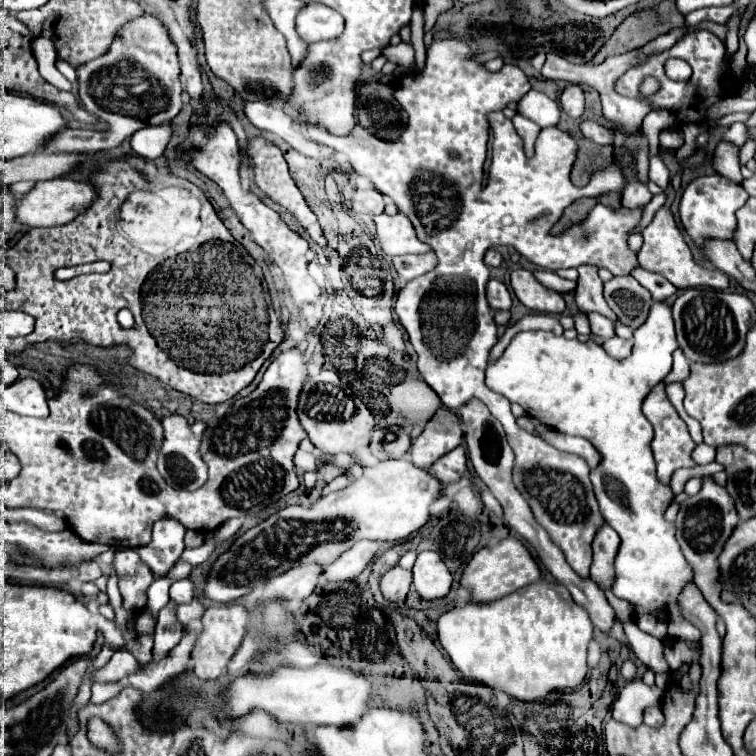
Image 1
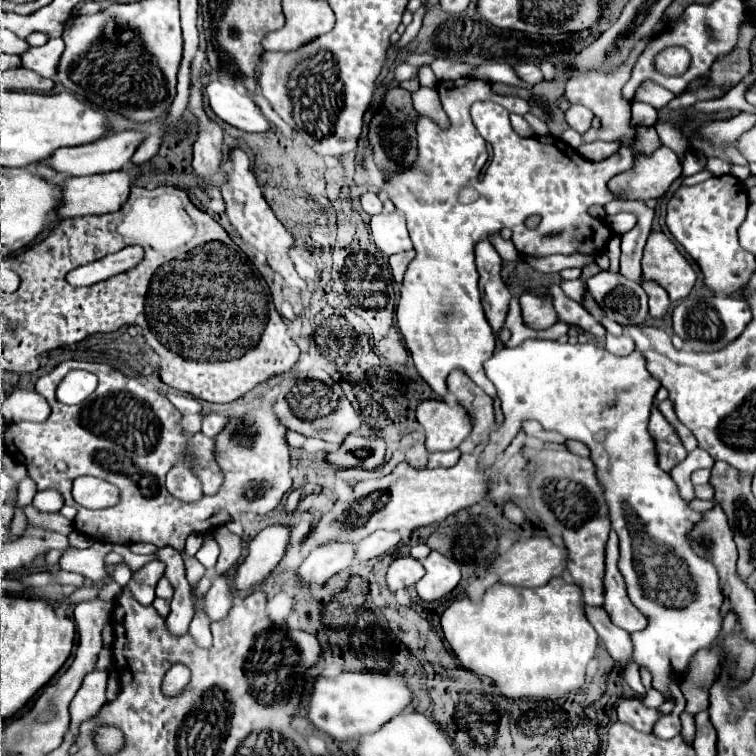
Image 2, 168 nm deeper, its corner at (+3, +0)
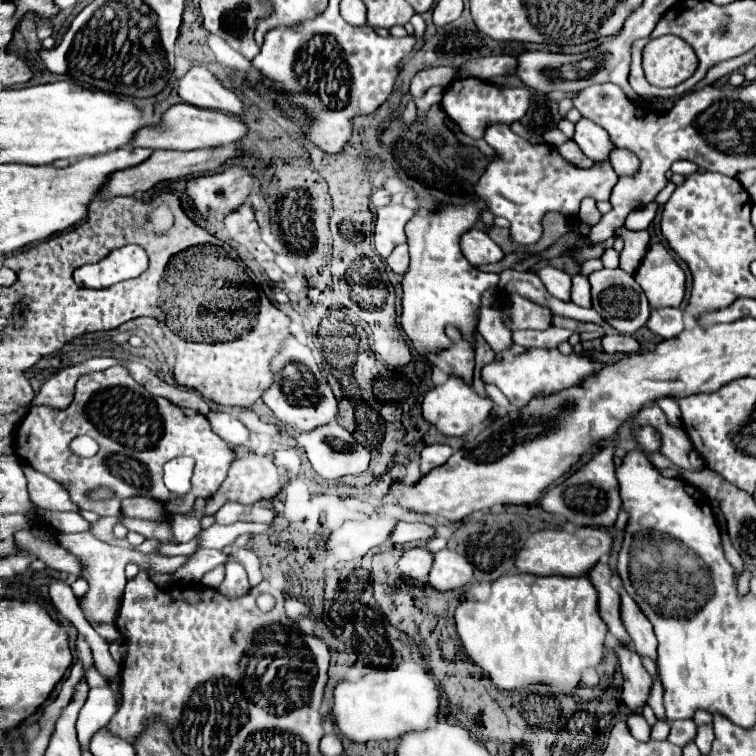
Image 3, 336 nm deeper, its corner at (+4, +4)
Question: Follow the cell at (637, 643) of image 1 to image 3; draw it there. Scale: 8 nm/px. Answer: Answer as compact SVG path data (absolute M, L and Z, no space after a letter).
M674 720L670 722L670 734L668 740L676 746L684 746L686 742L694 740L696 736L696 724L692 720Z

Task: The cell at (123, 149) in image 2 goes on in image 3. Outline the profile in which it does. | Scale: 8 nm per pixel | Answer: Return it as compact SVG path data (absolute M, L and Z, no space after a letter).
M174 104L170 106L158 124L152 128L140 128L132 138L132 148L168 148L168 150L198 150L198 148L214 148L222 144L230 144L240 140L246 134L246 126L240 118L228 116L224 112L212 112L206 108L196 108L190 104Z

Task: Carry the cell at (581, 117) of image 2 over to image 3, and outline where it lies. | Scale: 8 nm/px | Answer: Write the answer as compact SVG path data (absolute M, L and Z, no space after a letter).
M584 116L576 122L574 142L594 162L608 160L608 154L614 148L608 140L608 132L604 132L604 128L600 128L596 122L592 122L590 118L584 118Z

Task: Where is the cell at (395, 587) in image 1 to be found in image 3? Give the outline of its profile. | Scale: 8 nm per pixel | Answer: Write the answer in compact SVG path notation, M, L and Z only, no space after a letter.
M412 548L406 550L400 560L398 560L398 570L402 578L412 578L412 580L426 580L430 568L432 568L432 554L424 548Z

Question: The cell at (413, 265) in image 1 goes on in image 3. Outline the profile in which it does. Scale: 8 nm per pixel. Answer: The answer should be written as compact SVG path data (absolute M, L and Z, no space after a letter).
M400 244L396 246L396 250L386 258L388 266L392 268L392 272L396 274L404 274L408 270L408 262L410 262L410 256L408 256L408 244Z

